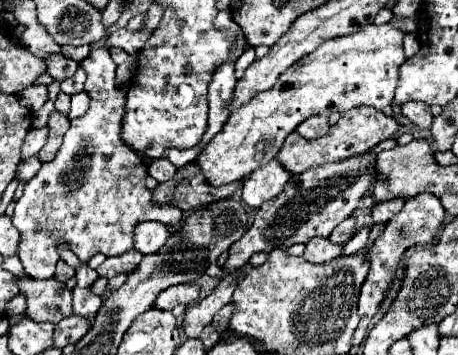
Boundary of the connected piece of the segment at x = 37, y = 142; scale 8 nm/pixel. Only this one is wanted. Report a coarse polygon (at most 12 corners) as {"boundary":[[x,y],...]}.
{"boundary":[[48,127],[32,129],[22,145],[22,161],[44,147]]}

